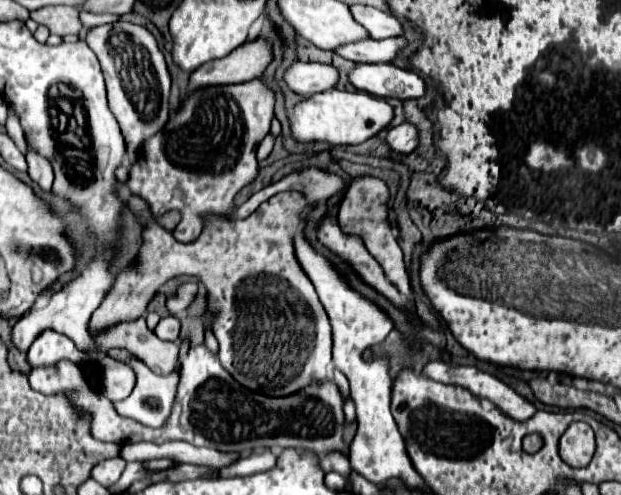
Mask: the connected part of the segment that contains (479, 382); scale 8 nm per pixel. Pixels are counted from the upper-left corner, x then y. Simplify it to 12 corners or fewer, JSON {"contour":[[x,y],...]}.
{"contour":[[429,361],[433,381],[459,385],[489,399],[503,415],[527,421],[535,407],[475,367]]}

